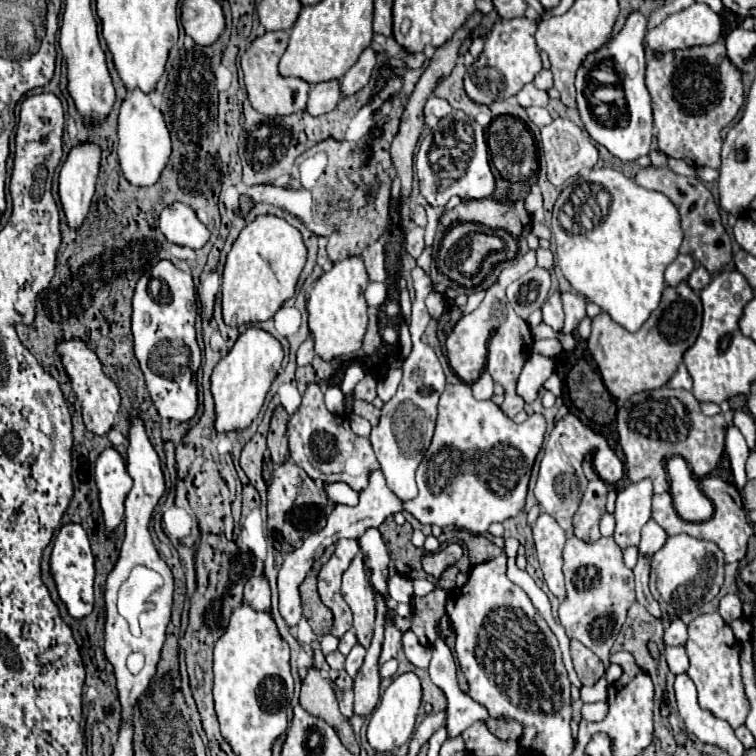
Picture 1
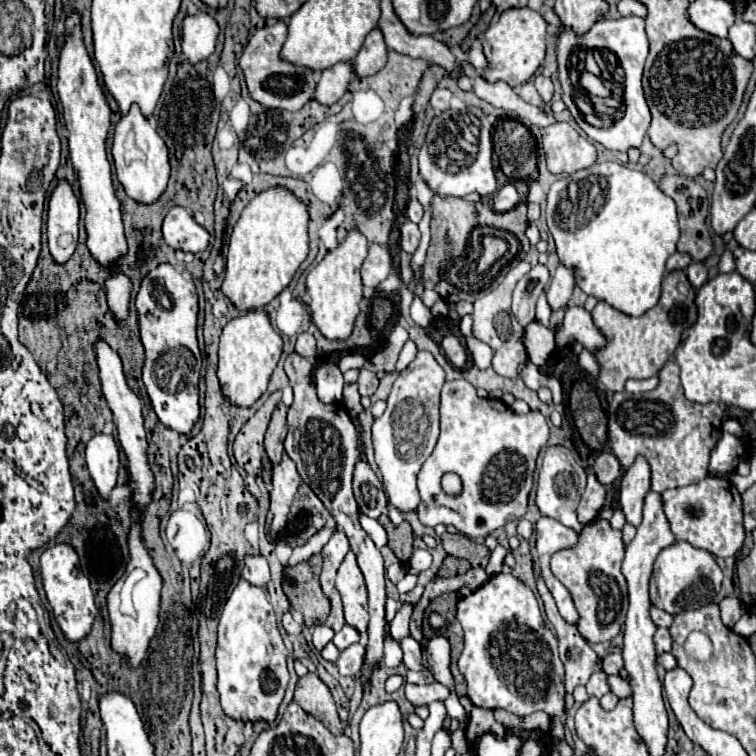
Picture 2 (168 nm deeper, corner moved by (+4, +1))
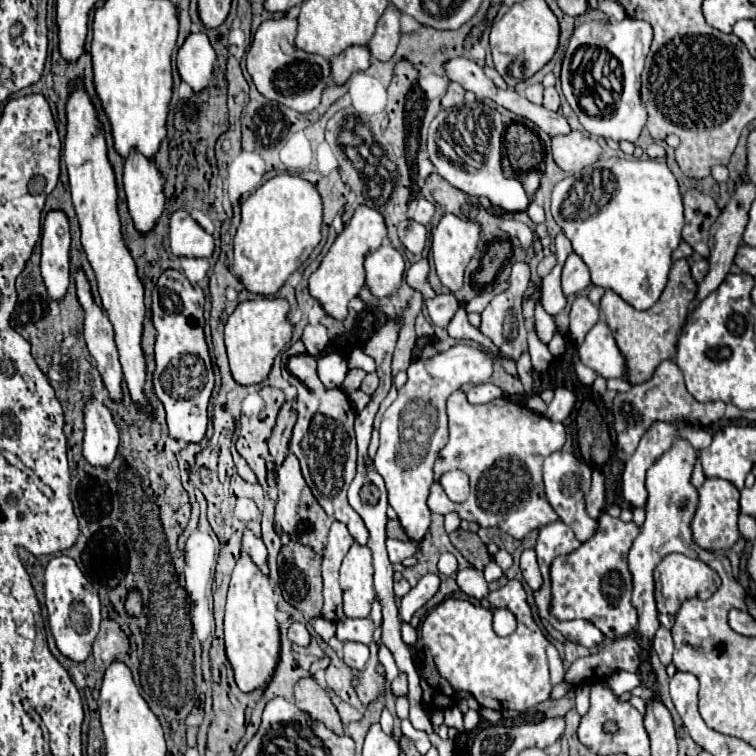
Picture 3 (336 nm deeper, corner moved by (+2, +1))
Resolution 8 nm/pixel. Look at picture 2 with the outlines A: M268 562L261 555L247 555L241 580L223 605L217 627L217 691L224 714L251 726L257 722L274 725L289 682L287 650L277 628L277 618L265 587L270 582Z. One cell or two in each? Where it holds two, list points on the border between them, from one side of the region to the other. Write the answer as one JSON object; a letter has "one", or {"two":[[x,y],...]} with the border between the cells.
{"A":{"two":[[241,579],[243,578],[253,585],[264,588]]}}

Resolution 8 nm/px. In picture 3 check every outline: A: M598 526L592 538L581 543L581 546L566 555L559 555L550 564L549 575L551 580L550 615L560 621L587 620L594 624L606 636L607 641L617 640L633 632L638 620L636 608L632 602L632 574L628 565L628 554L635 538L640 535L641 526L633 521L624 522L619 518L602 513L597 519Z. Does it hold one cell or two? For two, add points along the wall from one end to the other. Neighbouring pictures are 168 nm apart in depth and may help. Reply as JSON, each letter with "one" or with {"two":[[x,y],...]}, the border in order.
{"A":"one"}

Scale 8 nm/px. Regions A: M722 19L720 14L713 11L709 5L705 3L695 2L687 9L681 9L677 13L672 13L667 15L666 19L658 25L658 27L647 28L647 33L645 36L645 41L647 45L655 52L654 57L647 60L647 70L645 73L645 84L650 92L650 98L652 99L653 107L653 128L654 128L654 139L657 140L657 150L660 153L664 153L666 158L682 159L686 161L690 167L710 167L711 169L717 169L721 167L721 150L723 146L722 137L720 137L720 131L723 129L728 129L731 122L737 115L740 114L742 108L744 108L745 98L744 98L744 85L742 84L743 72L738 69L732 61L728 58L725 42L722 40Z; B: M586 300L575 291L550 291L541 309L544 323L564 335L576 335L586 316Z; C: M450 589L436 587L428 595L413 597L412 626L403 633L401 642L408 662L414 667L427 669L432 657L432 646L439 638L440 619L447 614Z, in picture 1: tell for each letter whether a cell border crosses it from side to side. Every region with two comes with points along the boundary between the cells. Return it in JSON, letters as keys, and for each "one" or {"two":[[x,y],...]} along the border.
{"A":{"two":[[722,40],[711,44],[698,44],[687,48],[665,50],[655,54]]},"B":{"two":[[561,292],[560,297],[564,312],[561,329]]},"C":{"two":[[409,630],[422,644],[430,648]]}}

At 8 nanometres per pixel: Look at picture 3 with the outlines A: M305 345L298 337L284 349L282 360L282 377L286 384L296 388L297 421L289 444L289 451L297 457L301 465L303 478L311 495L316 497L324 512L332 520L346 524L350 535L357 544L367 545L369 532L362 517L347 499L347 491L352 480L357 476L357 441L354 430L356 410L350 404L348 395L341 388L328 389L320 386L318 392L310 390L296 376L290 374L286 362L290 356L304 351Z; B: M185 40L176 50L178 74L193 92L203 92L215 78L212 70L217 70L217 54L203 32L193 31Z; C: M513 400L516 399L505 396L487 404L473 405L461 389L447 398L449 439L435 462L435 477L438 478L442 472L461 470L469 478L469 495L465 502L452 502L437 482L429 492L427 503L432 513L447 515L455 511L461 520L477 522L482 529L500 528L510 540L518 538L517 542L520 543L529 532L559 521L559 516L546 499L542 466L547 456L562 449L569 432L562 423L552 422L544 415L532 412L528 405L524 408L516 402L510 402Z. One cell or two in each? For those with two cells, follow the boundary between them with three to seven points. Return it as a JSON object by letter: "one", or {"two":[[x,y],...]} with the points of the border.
{"A":"one","B":"one","C":"one"}

